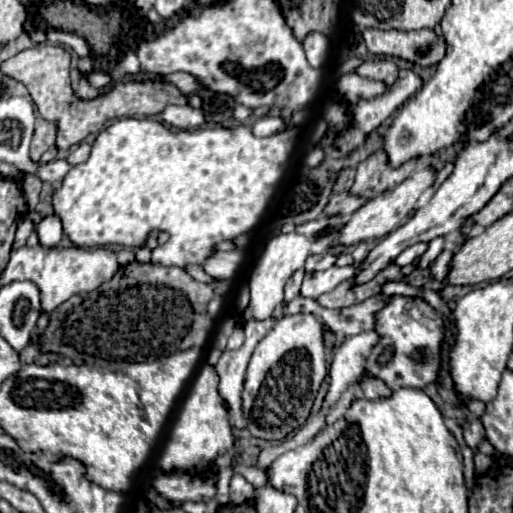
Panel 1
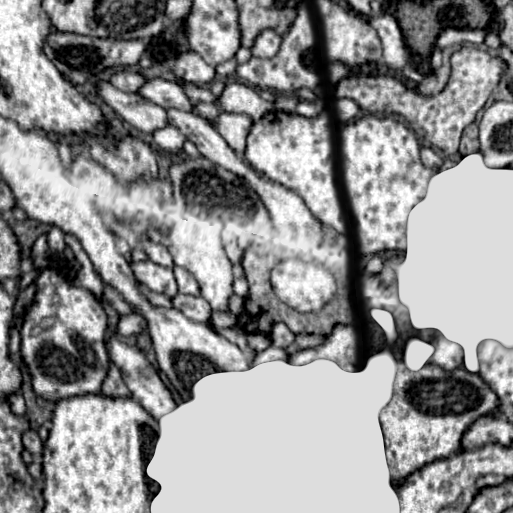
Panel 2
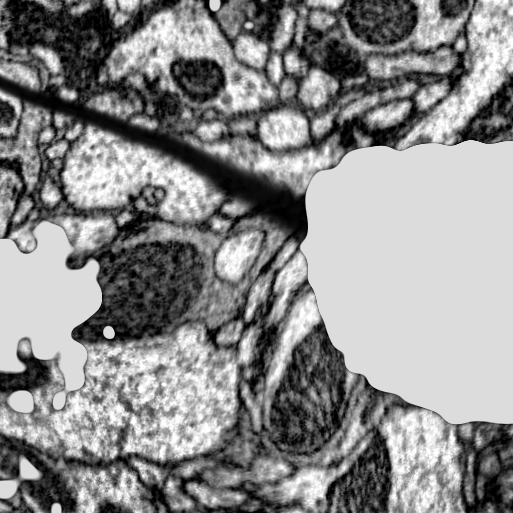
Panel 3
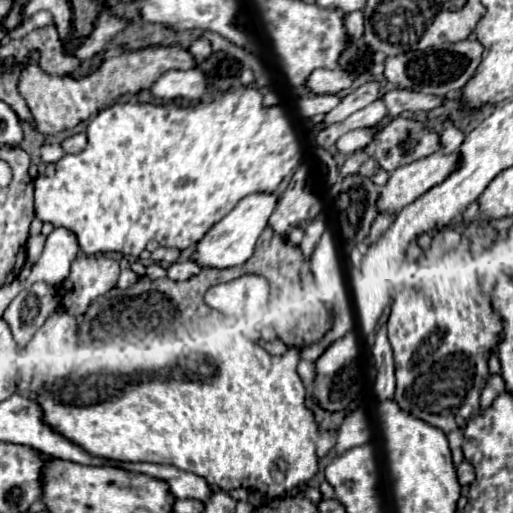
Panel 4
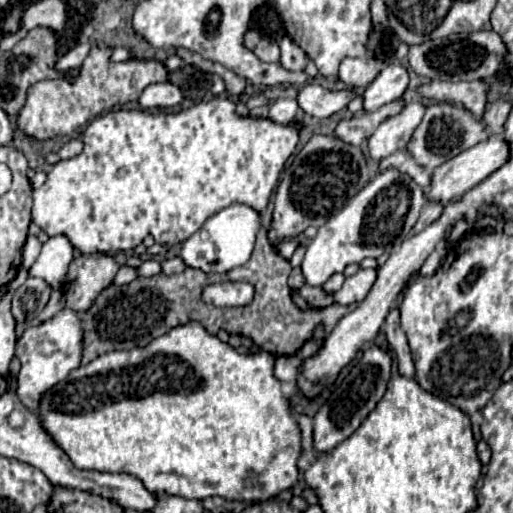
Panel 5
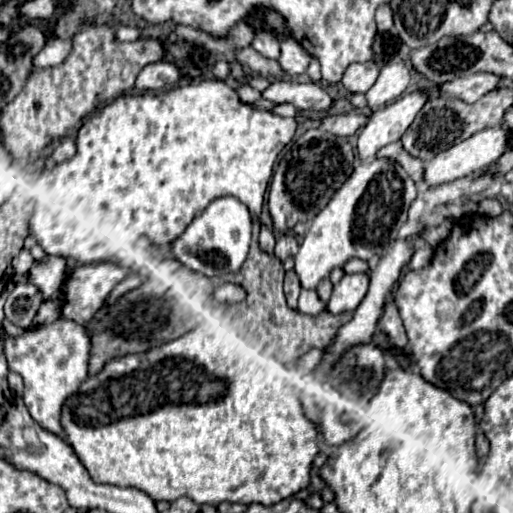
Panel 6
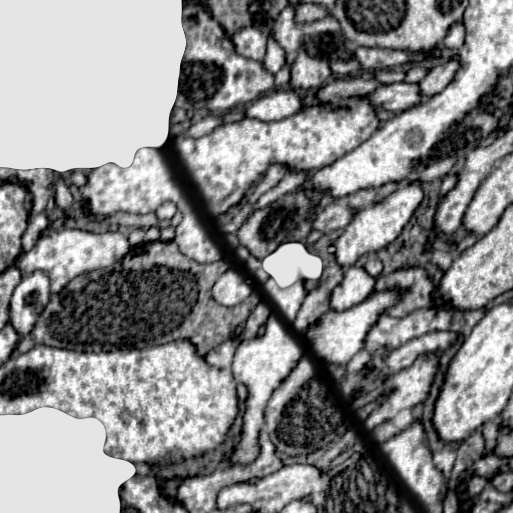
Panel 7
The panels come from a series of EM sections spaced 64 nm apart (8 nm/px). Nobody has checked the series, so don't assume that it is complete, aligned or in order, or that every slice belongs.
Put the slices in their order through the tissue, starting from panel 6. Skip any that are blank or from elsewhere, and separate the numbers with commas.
6, 5, 4, 2, 1, 3, 7

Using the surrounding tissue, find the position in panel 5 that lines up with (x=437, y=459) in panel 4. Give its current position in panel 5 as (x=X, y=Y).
(x=457, y=438)

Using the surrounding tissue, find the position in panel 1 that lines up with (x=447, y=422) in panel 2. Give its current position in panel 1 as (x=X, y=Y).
(x=56, y=419)

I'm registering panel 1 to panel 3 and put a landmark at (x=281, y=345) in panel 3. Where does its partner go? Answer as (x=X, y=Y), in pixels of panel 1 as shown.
(x=252, y=370)

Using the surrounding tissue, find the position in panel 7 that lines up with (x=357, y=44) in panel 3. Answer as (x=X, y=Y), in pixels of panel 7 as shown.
(x=355, y=35)

